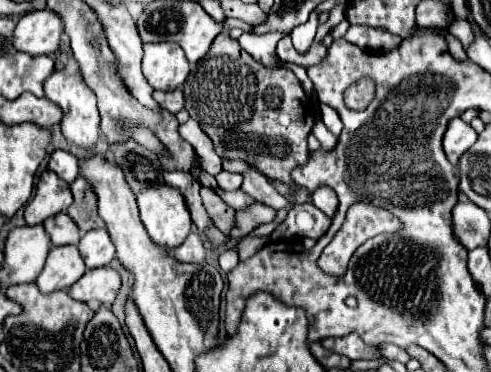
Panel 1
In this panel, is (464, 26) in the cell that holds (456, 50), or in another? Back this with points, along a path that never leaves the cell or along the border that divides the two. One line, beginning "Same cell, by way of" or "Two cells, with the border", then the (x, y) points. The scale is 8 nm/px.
Two cells, with the border (448, 34), (451, 34), (457, 39), (459, 39), (462, 45), (465, 46)

